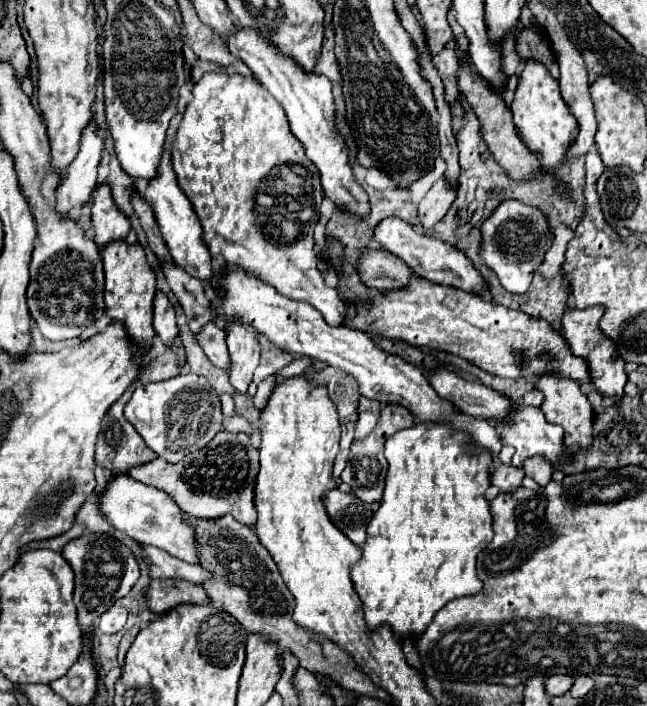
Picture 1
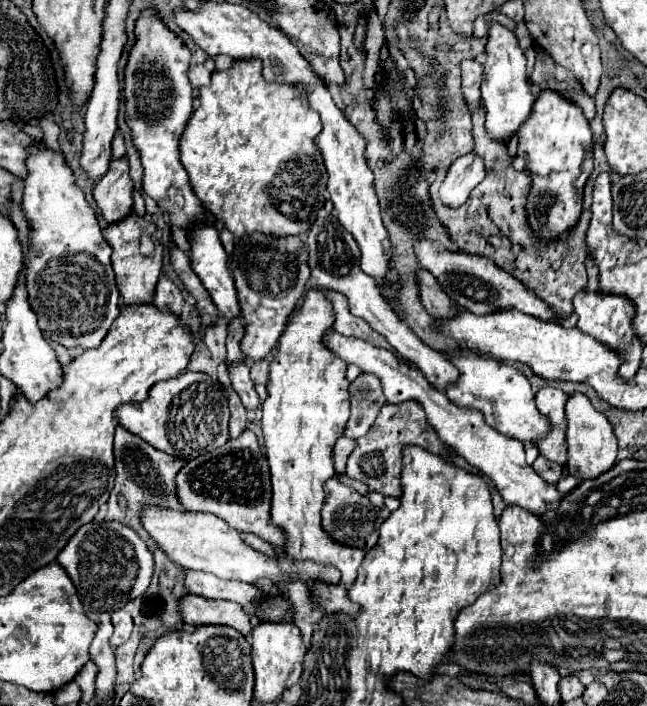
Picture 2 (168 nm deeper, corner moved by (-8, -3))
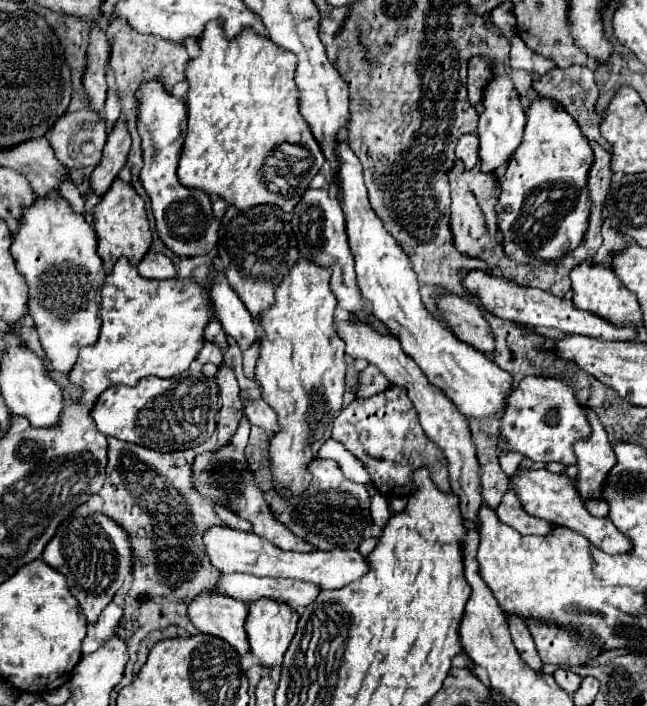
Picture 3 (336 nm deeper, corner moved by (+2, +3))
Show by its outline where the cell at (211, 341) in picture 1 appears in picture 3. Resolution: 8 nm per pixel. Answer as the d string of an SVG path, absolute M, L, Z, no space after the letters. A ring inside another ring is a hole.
M262 400L256 402L246 402L244 404L244 414L248 416L248 420L268 432L278 430L278 422L276 422L276 414L270 410L270 406Z

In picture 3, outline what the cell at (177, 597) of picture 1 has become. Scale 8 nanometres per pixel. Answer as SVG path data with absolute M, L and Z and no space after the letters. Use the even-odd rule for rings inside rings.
M200 594L188 606L188 616L202 634L222 638L238 654L250 652L244 630L248 606L244 602L220 594Z

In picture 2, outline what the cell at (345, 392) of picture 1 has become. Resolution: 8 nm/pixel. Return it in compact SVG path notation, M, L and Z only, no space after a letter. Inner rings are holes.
M360 374L348 388L352 414L346 424L346 436L358 440L366 436L370 426L374 424L380 408L384 406L384 394L380 380L374 374Z

